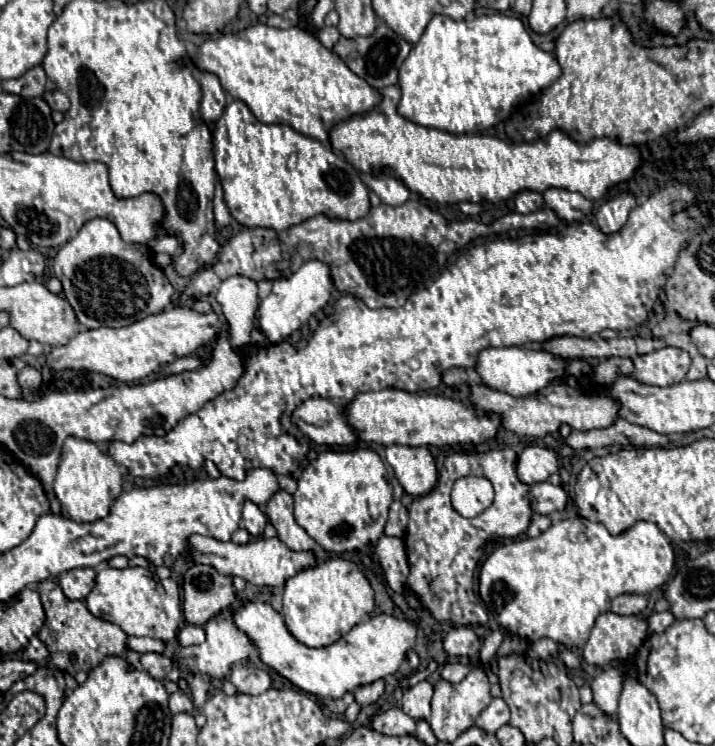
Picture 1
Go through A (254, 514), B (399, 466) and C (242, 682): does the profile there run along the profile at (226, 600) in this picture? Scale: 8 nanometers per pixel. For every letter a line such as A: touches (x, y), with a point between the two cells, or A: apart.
A: apart
B: apart
C: apart

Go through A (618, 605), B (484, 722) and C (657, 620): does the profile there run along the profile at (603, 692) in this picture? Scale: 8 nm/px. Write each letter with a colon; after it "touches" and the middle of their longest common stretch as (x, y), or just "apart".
A: apart
B: apart
C: apart

